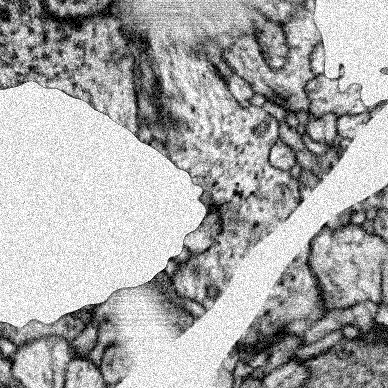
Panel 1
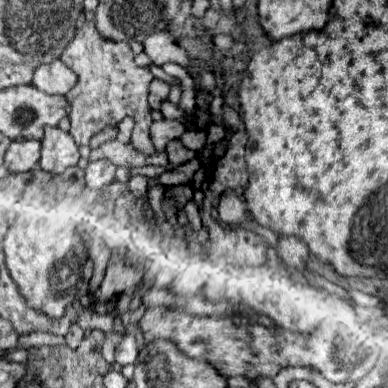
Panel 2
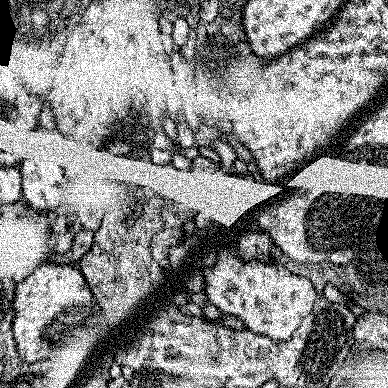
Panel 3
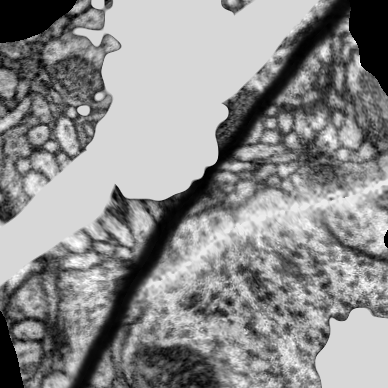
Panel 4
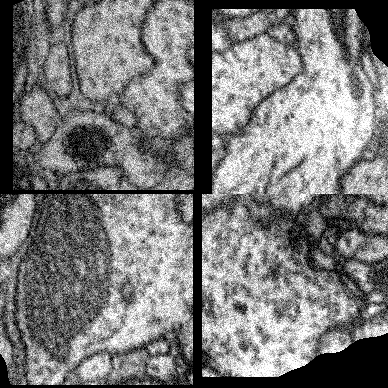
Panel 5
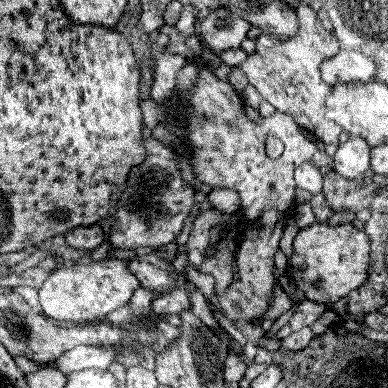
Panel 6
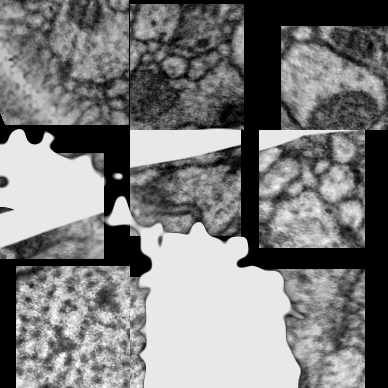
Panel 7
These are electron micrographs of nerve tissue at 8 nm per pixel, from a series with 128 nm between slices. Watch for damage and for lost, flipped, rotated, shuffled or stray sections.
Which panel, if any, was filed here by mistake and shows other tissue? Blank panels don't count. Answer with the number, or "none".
5

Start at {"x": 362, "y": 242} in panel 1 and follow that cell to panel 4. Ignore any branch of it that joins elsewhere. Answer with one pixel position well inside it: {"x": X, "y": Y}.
{"x": 90, "y": 61}

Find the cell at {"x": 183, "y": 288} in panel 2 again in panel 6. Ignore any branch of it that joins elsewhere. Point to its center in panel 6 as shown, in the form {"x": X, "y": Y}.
{"x": 151, "y": 277}

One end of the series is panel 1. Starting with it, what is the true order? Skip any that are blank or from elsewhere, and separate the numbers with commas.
1, 6, 2, 3, 7, 4

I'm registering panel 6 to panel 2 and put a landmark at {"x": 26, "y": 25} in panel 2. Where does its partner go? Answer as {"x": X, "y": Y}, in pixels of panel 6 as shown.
{"x": 377, "y": 20}

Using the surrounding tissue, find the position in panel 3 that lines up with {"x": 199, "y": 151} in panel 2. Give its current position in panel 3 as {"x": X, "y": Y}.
{"x": 212, "y": 169}

